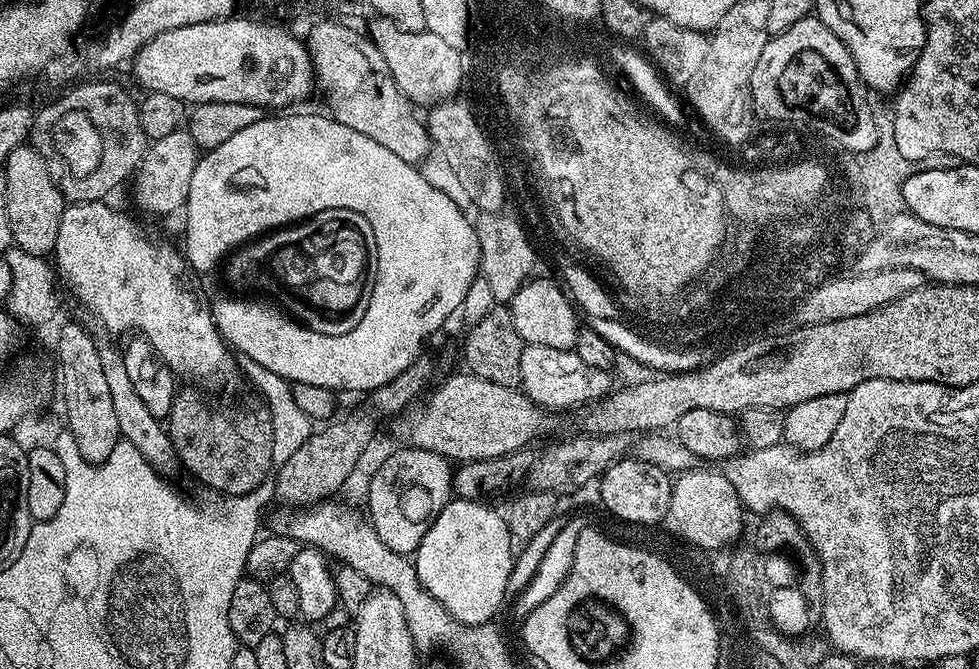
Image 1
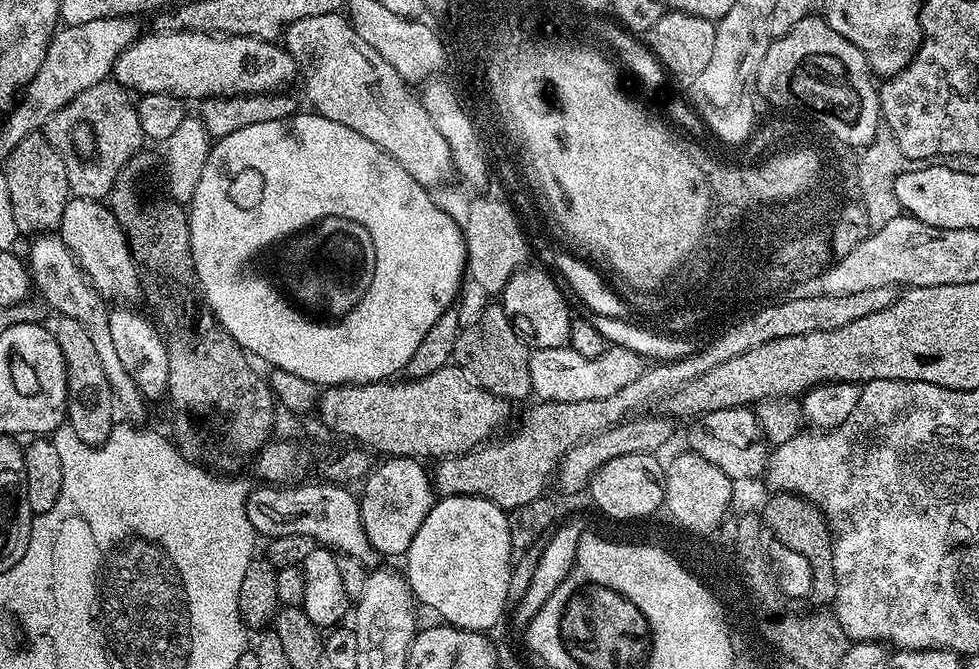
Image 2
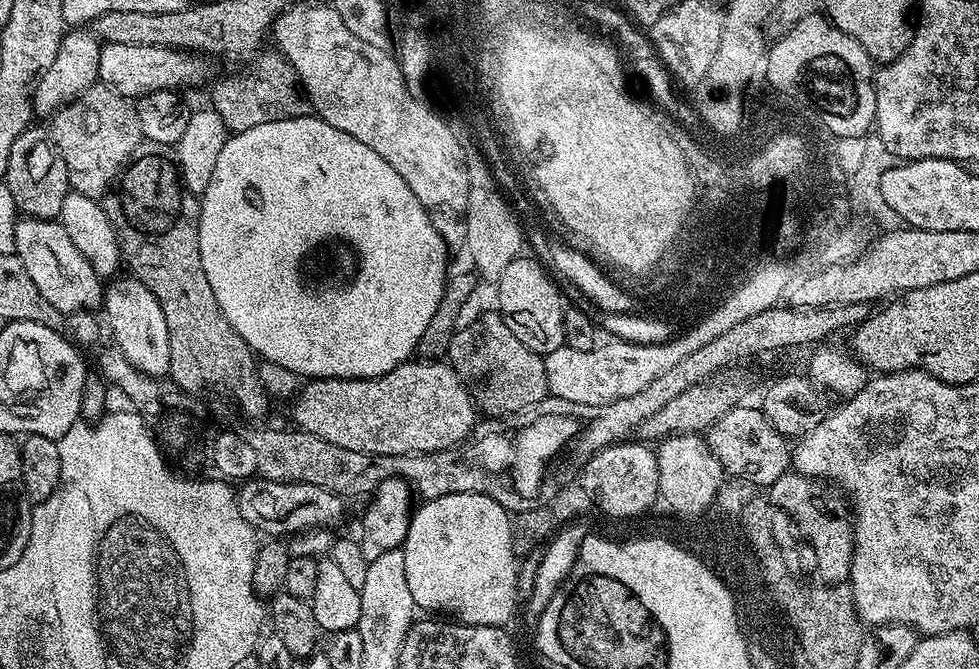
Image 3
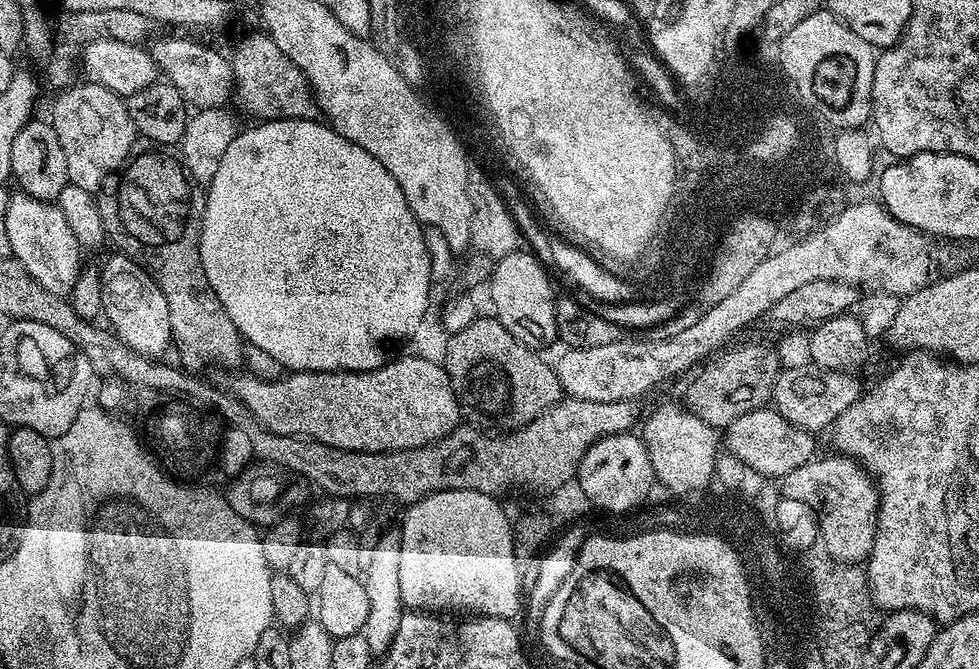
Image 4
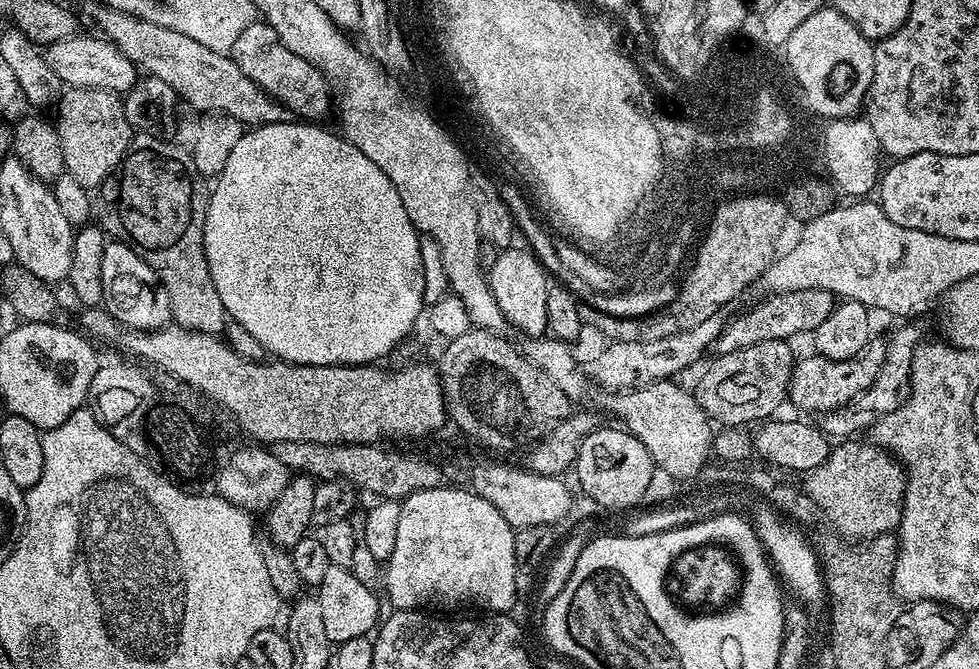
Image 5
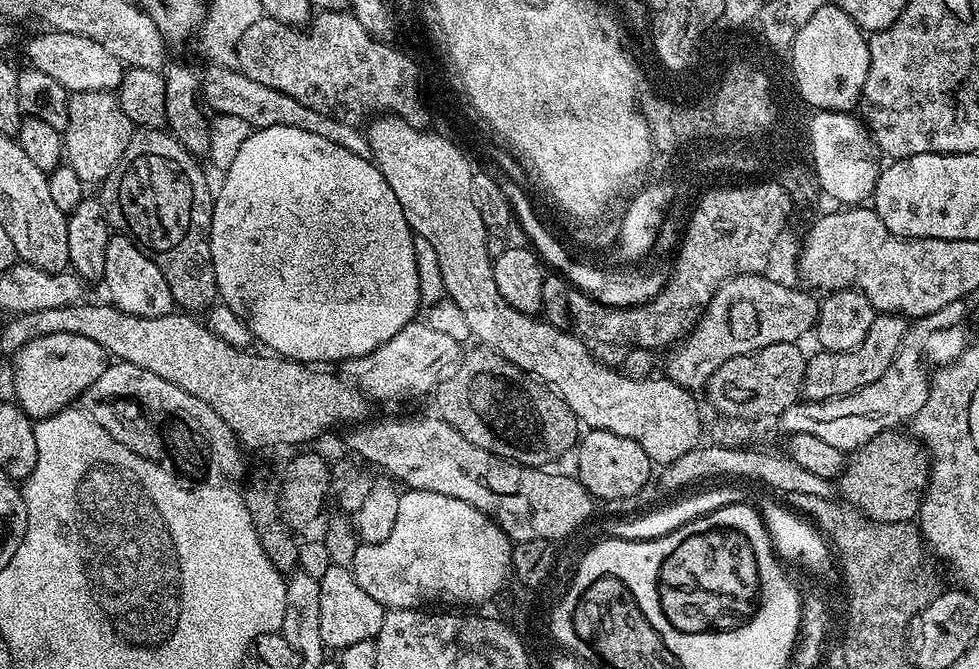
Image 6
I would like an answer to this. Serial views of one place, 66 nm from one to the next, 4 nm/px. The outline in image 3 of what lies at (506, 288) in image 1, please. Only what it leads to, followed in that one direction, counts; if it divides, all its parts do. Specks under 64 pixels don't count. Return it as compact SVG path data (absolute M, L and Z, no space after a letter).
M469 187L468 201L462 213L462 223L466 228L466 256L472 259L471 267L489 282L500 279L502 270L506 270L506 266L510 266L510 262L521 255L526 244L520 217L513 205L499 191L496 192L491 192L488 188Z

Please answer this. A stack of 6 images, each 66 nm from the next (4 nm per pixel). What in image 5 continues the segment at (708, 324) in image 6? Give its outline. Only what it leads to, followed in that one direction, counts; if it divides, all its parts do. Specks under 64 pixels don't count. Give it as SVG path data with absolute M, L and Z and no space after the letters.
M794 290L793 292L778 292L765 295L761 304L748 308L745 312L737 314L733 320L725 323L724 330L716 340L714 348L717 353L742 350L746 346L754 346L758 342L770 342L771 340L788 340L799 332L815 333L822 322L832 312L834 297L826 290Z

